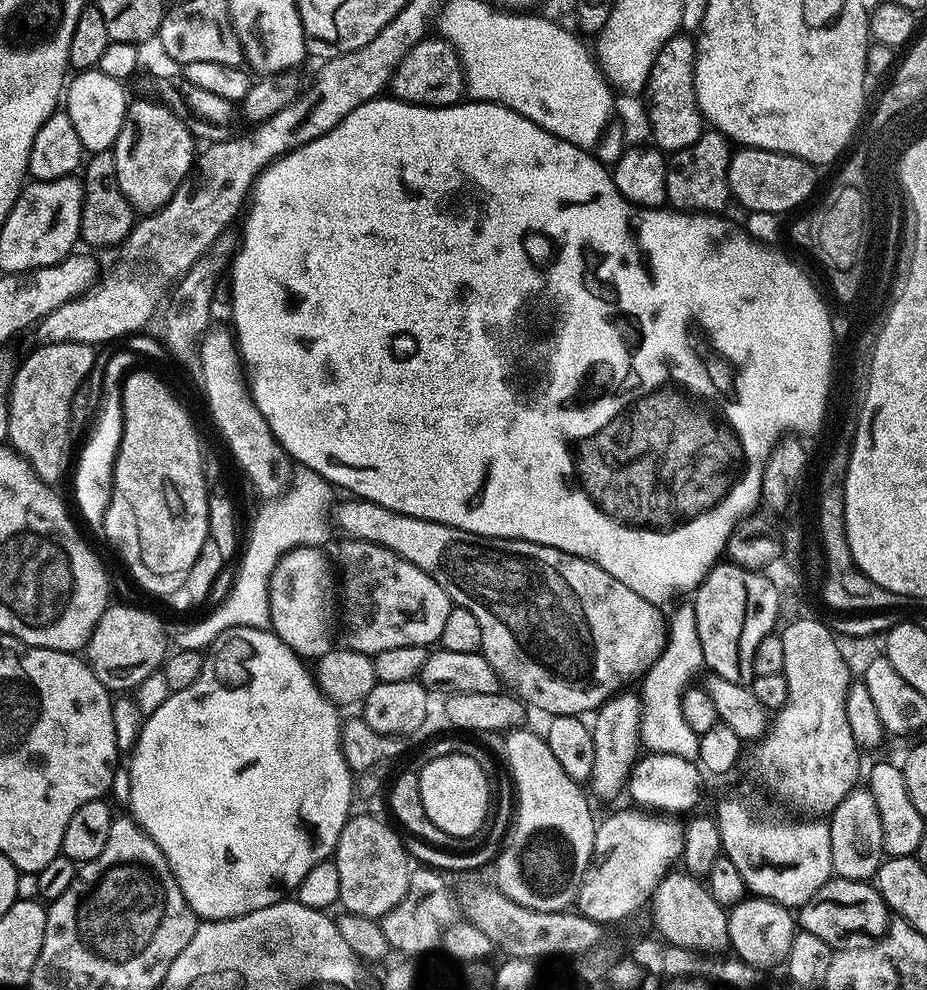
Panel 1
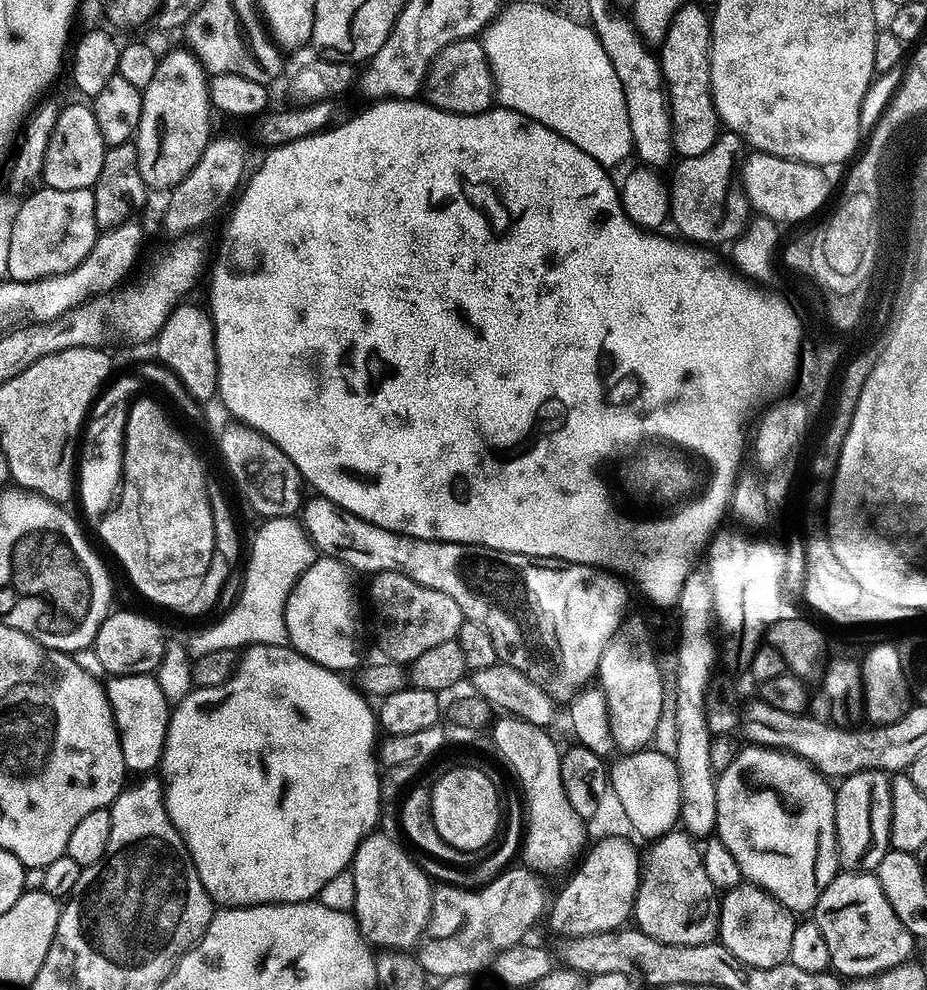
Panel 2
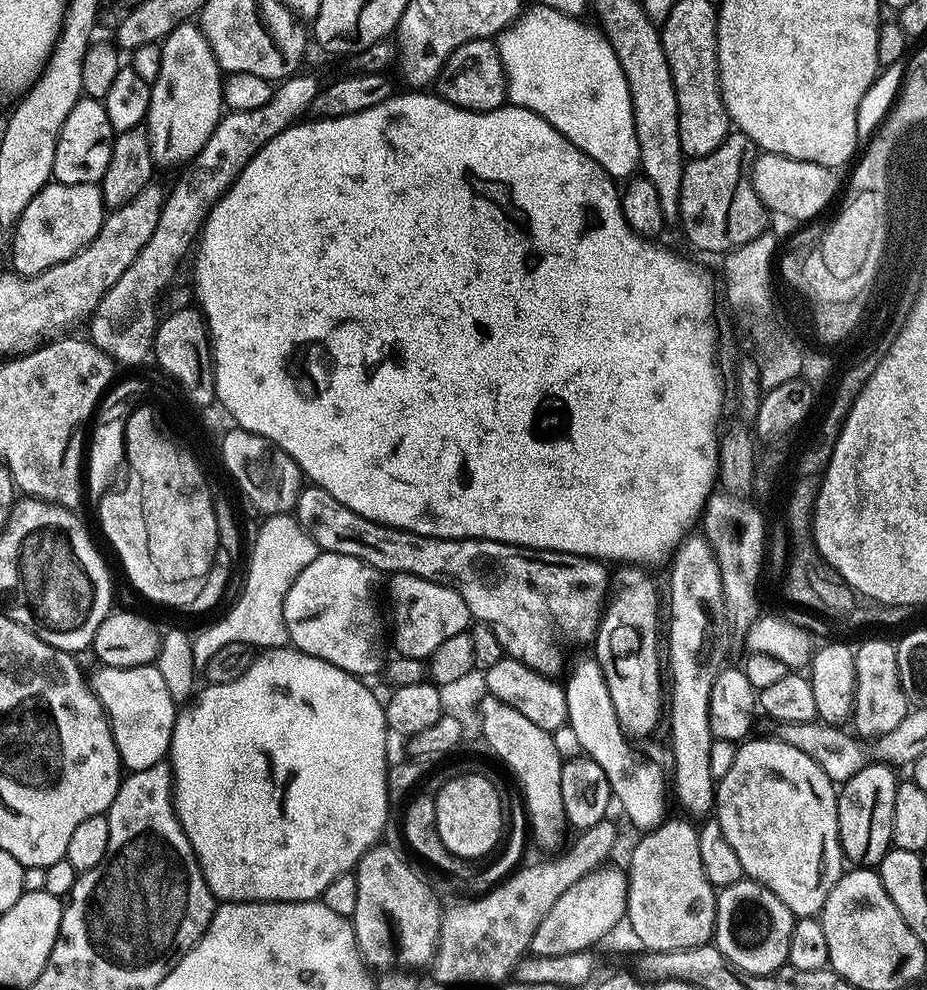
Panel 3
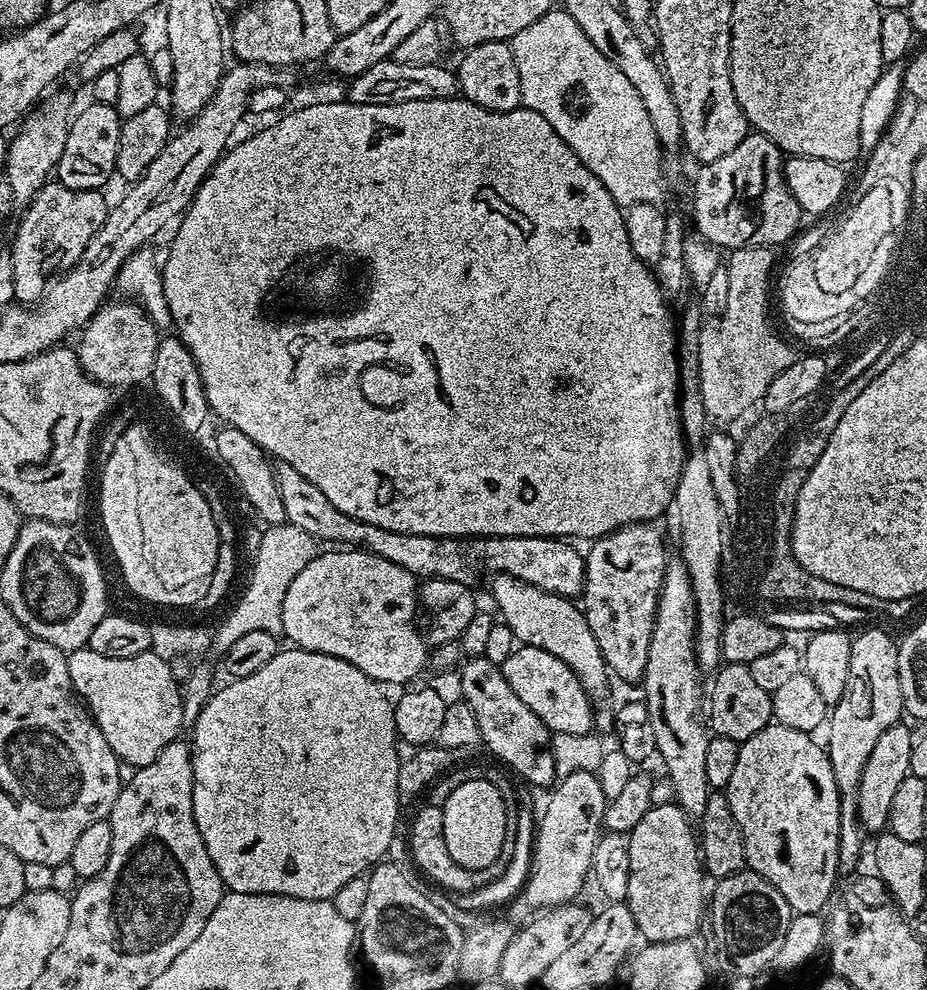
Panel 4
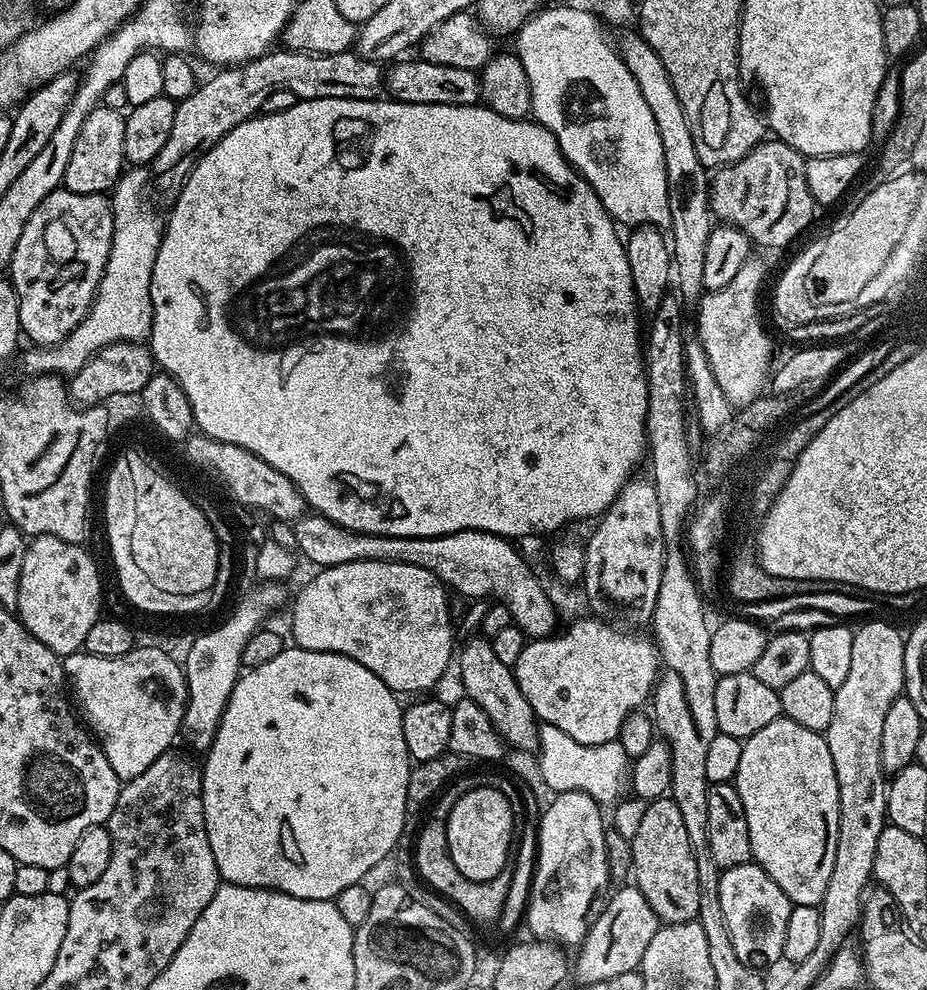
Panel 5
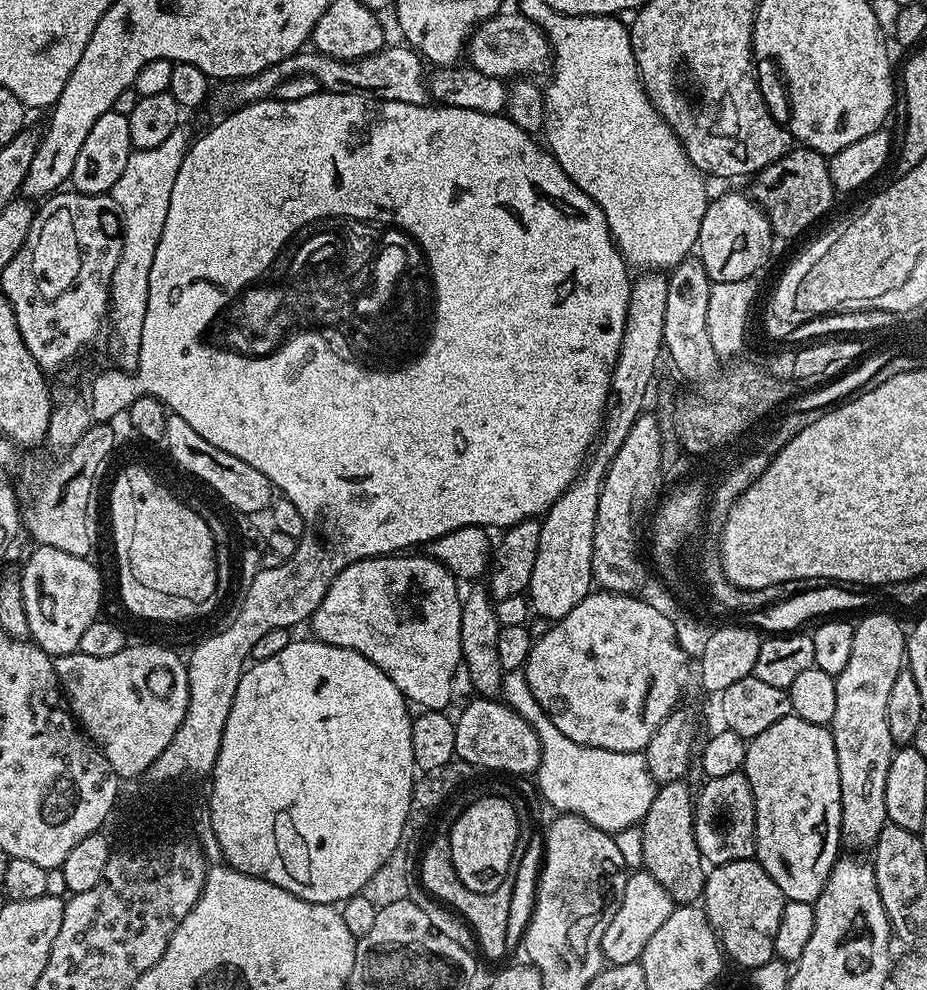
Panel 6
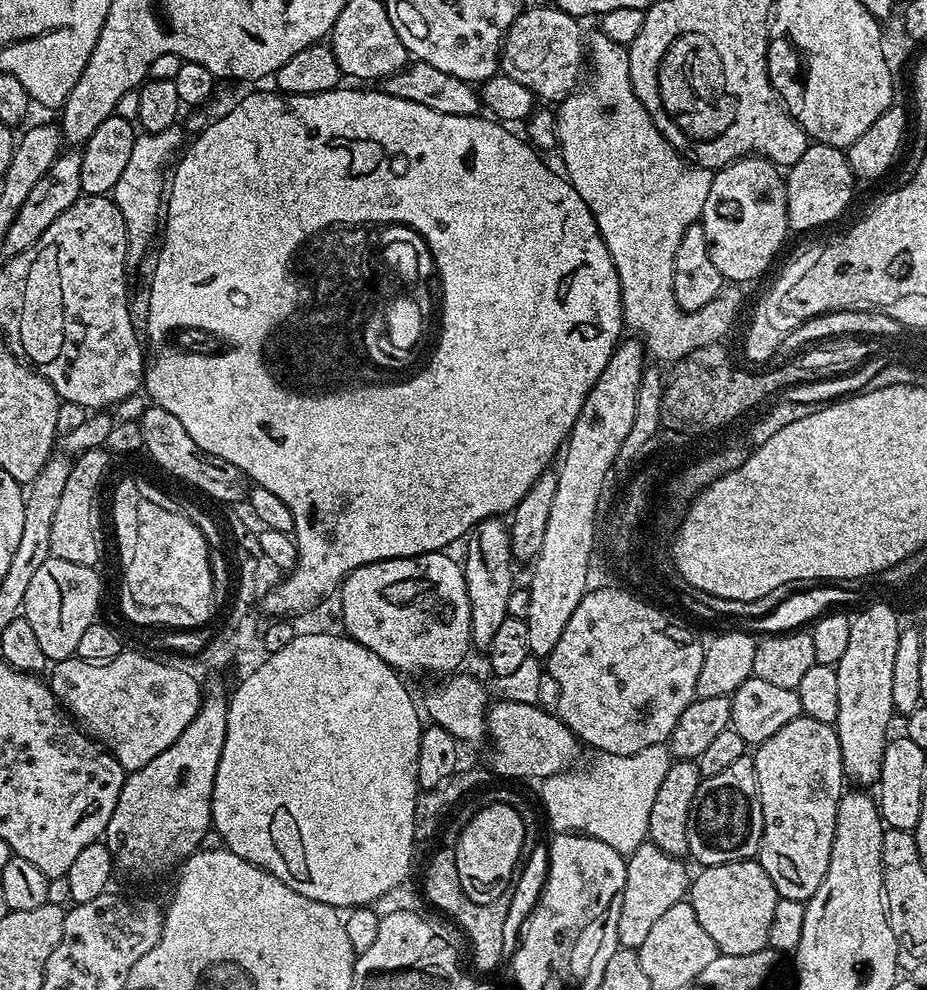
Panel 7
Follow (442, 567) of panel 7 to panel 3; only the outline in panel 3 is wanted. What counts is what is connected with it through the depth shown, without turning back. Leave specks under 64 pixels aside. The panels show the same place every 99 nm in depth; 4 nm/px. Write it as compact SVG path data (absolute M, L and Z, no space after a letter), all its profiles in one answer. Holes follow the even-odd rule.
M320 552L319 556L314 558L312 562L296 578L290 586L289 592L286 594L284 602L284 614L286 630L289 631L289 641L291 647L295 648L298 652L305 652L314 658L322 658L326 662L330 662L334 666L338 666L342 670L346 670L352 676L359 676L361 678L369 678L376 671L378 673L385 667L386 657L384 658L384 648L380 645L380 631L385 631L386 624L380 621L380 604L376 601L376 587L379 586L382 576L376 569L372 568L366 562L362 562L358 558L350 558L350 554L334 554L333 552Z

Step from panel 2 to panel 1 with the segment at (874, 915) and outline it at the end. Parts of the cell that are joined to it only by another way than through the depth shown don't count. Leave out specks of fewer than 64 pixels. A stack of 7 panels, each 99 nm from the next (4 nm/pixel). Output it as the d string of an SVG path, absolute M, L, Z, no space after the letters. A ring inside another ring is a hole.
M828 880L805 904L798 909L798 924L803 931L822 938L827 944L835 945L847 932L865 932L876 938L885 931L890 920L890 912L880 893L871 883L862 880Z

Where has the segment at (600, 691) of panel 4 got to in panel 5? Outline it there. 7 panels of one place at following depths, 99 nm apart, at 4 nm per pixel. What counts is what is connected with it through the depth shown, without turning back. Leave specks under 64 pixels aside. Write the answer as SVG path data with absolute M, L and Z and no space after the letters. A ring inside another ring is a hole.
M305 514L301 520L295 521L294 527L299 555L304 555L320 568L359 560L422 566L422 570L430 570L443 580L453 593L461 592L467 598L488 598L493 592L496 595L493 597L508 607L516 627L523 630L525 637L550 636L557 631L556 608L552 600L540 585L539 578L532 573L531 566L516 553L511 539L473 528L445 536L379 536L343 528L319 514Z

